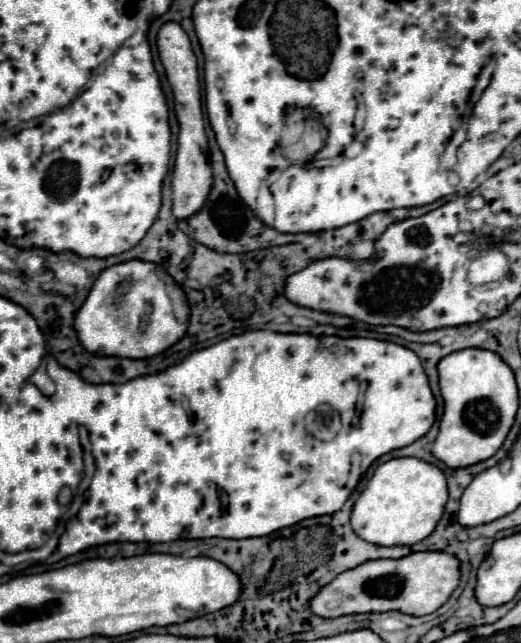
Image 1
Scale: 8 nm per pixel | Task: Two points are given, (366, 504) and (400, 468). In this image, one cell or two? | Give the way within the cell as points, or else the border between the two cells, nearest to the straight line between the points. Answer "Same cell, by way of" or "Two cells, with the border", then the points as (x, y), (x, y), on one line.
Same cell, by way of (386, 498)

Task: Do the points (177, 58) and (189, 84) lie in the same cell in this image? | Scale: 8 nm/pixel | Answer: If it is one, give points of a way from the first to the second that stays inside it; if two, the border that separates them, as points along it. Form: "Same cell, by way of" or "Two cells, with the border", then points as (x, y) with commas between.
Same cell, by way of (188, 85)

